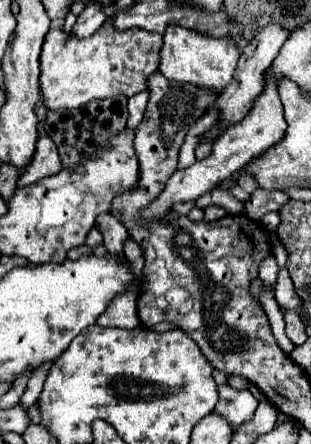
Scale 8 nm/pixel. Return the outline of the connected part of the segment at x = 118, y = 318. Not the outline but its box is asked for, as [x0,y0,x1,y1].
[97,288,139,328]

